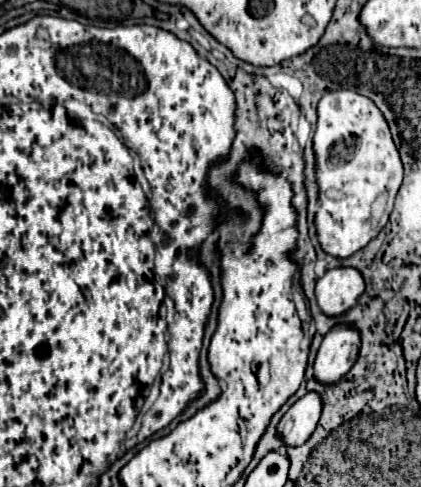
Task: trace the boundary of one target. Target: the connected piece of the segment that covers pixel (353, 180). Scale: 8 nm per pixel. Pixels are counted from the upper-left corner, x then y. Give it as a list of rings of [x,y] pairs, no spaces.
[[[351,89],[331,91],[319,101],[317,113],[319,121],[313,137],[313,149],[317,155],[317,181],[321,189],[321,205],[317,207],[315,217],[319,241],[329,255],[349,257],[351,253],[363,249],[387,225],[395,195],[403,183],[403,161],[397,145],[393,143],[387,119],[369,97]]]

